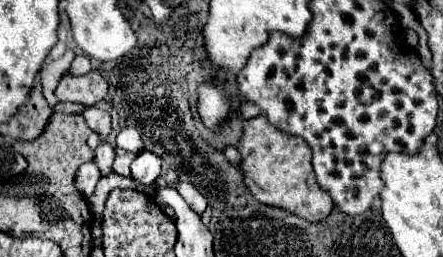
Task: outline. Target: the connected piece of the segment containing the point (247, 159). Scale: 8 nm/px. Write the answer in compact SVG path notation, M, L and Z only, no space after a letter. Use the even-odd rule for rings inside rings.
M256 116L244 122L244 132L236 142L236 150L242 156L240 168L244 172L244 184L260 204L278 206L308 222L322 222L332 212L332 198L328 198L312 178L312 150L308 150L302 138L280 134L264 116Z

